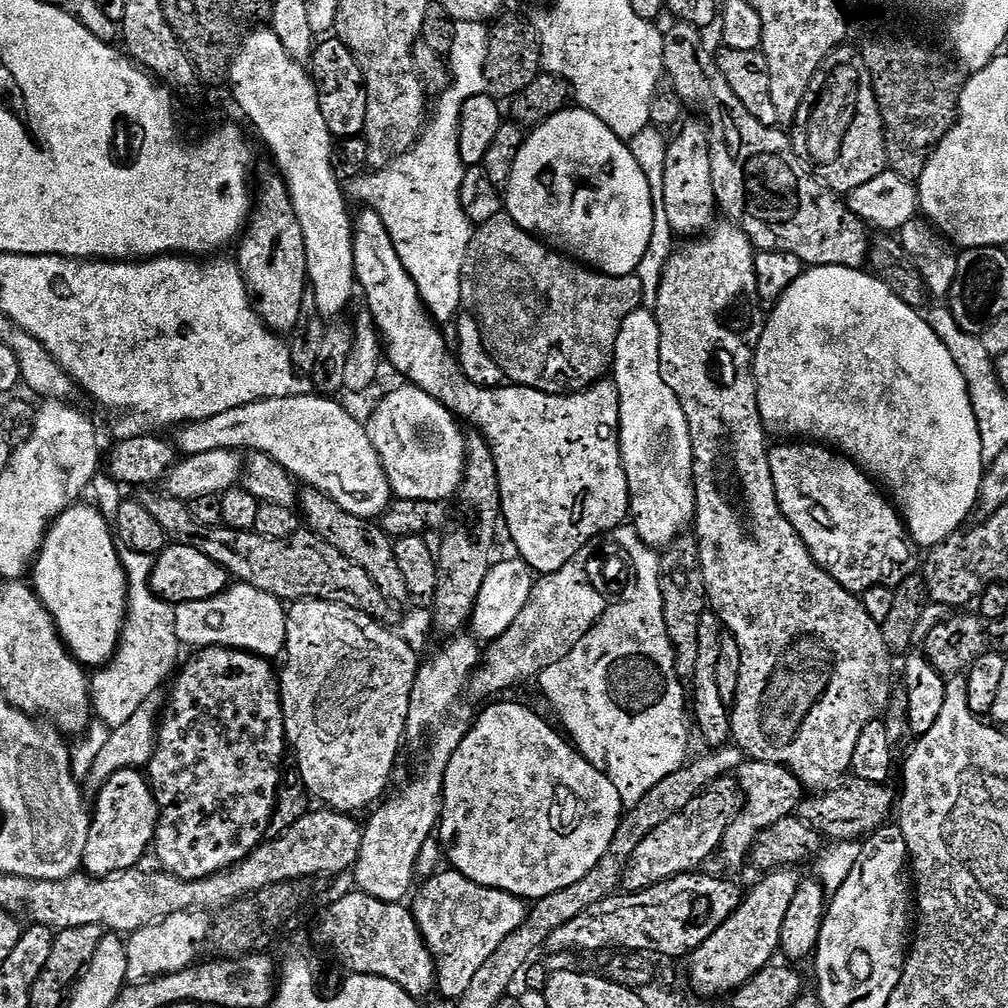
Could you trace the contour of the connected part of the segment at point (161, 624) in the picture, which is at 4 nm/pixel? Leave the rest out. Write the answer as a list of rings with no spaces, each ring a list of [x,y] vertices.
[[[124,550],[120,552],[120,561],[124,563],[124,572],[128,575],[128,614],[126,627],[122,633],[122,643],[107,666],[101,667],[97,676],[90,680],[90,691],[95,715],[100,716],[109,729],[120,728],[140,707],[152,698],[160,688],[160,683],[171,677],[172,663],[176,660],[178,641],[176,633],[164,621],[160,613],[161,601],[152,592],[150,581],[152,578],[153,557],[146,552]]]

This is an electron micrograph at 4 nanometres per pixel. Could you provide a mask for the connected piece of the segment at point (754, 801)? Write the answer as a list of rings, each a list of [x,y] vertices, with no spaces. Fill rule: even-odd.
[[[749,759],[740,765],[738,769],[738,781],[740,790],[743,793],[743,808],[736,813],[736,819],[725,830],[724,840],[719,847],[719,855],[724,855],[724,860],[728,864],[740,864],[749,859],[752,855],[752,847],[756,841],[756,835],[769,828],[771,824],[777,824],[782,817],[788,818],[797,811],[798,804],[792,796],[799,797],[802,792],[802,785],[799,778],[794,775],[789,768],[784,768],[780,764],[772,764],[768,760]],[[780,783],[780,804],[776,800],[771,800],[771,784]],[[780,808],[780,813],[776,813]]]

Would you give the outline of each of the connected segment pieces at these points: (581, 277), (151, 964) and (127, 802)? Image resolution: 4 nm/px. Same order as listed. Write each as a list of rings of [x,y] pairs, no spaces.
[[[497,218],[488,221],[487,224],[479,225],[472,237],[470,256],[473,261],[476,259],[476,309],[474,309],[474,315],[480,321],[481,328],[484,329],[484,338],[495,363],[505,377],[509,376],[512,379],[509,381],[513,385],[538,388],[541,392],[549,394],[567,394],[573,390],[583,390],[609,375],[612,358],[616,355],[616,336],[620,333],[622,322],[642,304],[640,295],[644,292],[644,284],[639,280],[639,275],[633,274],[617,278],[589,270],[567,255],[553,250],[547,243],[537,239],[531,231],[519,228],[508,218]]]
[[[204,910],[172,914],[161,924],[155,924],[131,933],[126,940],[128,980],[132,982],[155,980],[157,976],[169,976],[180,972],[183,968],[192,967],[197,959],[196,944],[202,943],[203,940],[205,943],[214,928],[213,917],[208,916],[211,915]]]
[[[129,770],[121,772],[118,777],[120,783],[120,824],[108,824],[108,804],[100,800],[94,808],[94,819],[91,821],[88,830],[88,839],[82,844],[82,868],[87,875],[93,878],[107,878],[119,873],[126,872],[137,867],[136,864],[144,856],[144,851],[149,851],[150,843],[156,835],[156,825],[158,823],[158,796],[153,785],[147,779],[144,780],[139,771]]]

